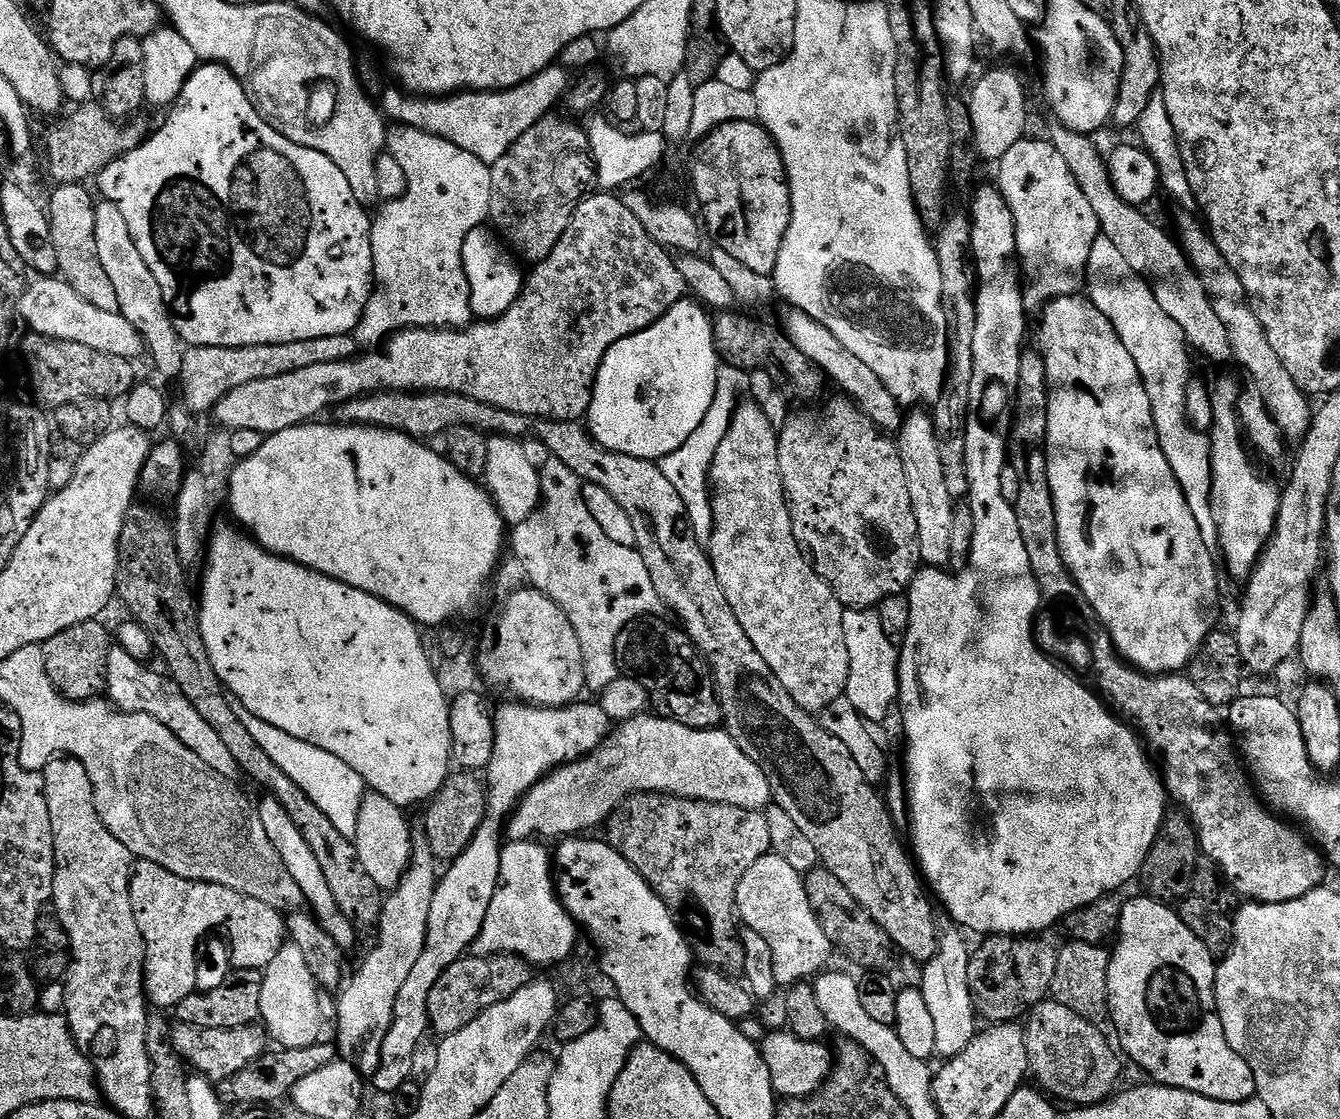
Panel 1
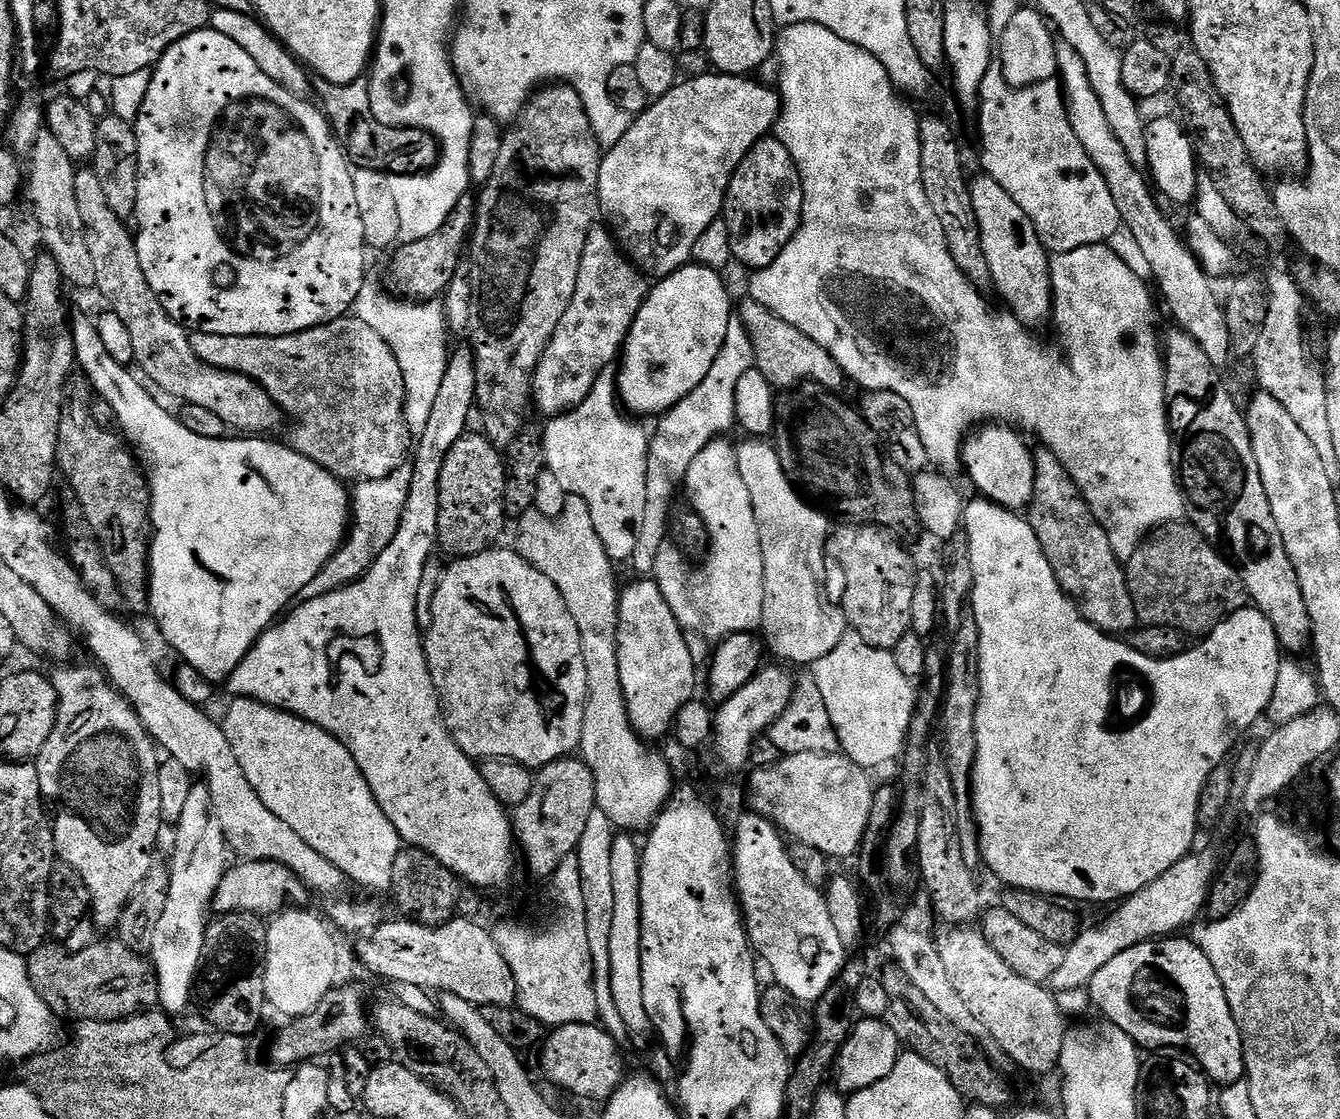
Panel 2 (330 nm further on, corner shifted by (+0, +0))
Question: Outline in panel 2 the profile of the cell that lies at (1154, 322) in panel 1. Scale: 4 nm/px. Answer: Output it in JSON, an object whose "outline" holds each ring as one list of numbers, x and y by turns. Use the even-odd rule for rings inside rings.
{"outline":[[789,24,781,27,774,52,778,60,780,56,778,91,781,102,774,136,782,142,782,146,786,146,786,150,790,150,790,158,794,158,804,191,804,205,794,238,790,238,782,254,778,254,778,258,774,258,770,266,759,269,753,275,756,277,752,280,751,299,762,302,766,310,778,314,778,318,790,322,790,326,798,326,798,330,802,330,806,338,814,338,814,342,818,342,818,346,822,346,822,350,829,352,834,362,838,362,851,383,853,380,854,383,861,384,861,389,869,392,893,392,906,398,906,402,910,402,910,410,914,410,914,422,918,422,918,434,922,434,922,446,926,446,928,459,941,473,953,474,952,472,961,471,965,439,973,429,985,422,999,422,1004,426,1019,426,1021,429,1029,428,1036,432,1039,443,1049,448,1054,458,1058,458,1058,462,1062,462,1066,474,1070,474,1074,486,1078,486,1094,518,1098,518,1100,525,1107,530,1110,546,1114,546,1117,558,1121,562,1134,558,1134,550,1138,550,1138,546,1152,529,1179,521,1183,517,1180,515,1184,508,1186,512,1184,493,1172,458,1172,431,1168,428,1162,336,1159,331,1156,333,1153,289,1148,289,1140,281,1139,274,1108,244,1091,244,1078,250,1055,253,1050,263,1056,340,1060,343,1060,348,1043,348,1039,338,1031,336,1028,333,1031,331,1017,316,1007,310,992,312,991,306,984,301,985,293,975,288,966,278,966,274,958,270,954,258,950,258,946,234,942,234,942,225,934,215,930,198,926,198,926,190,922,190,918,115,916,116,914,109,908,108,909,101,897,93,896,87,886,74,886,66,882,66,882,62,878,62,874,54,854,46,854,42,846,42,846,38,838,38,834,30,826,30,826,26,817,24]]}

